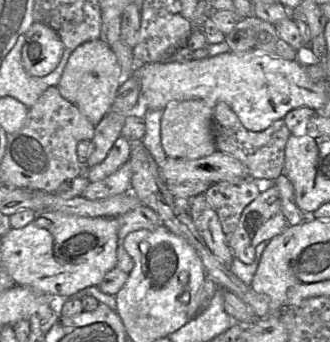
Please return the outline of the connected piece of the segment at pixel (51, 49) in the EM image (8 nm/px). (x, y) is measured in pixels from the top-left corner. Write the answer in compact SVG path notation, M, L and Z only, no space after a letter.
M34 22L24 34L22 65L31 76L47 76L59 64L63 50L64 46L53 29Z

